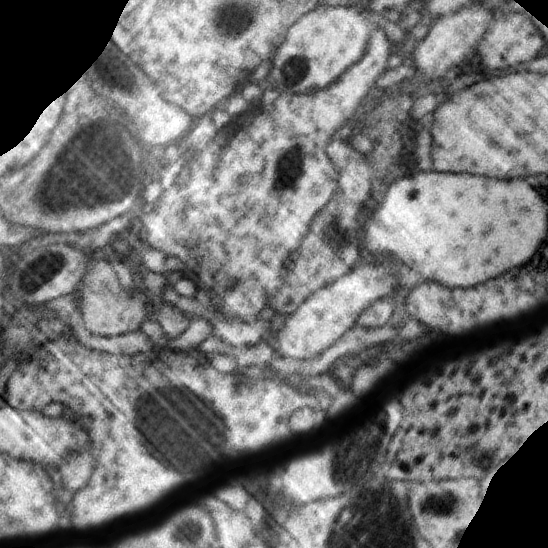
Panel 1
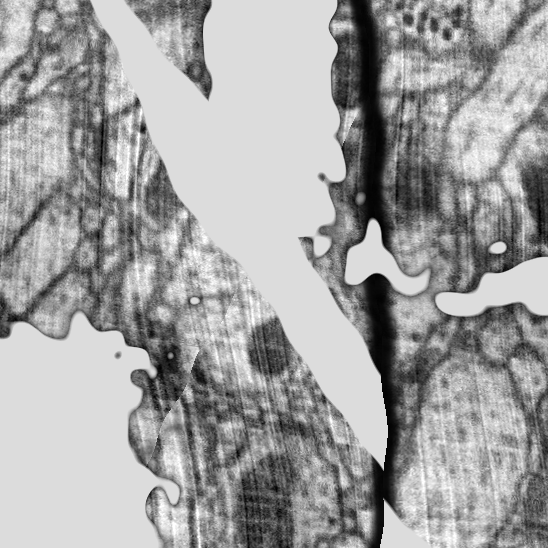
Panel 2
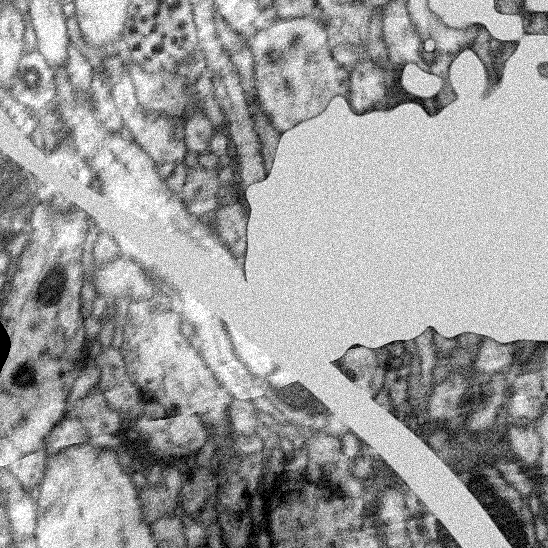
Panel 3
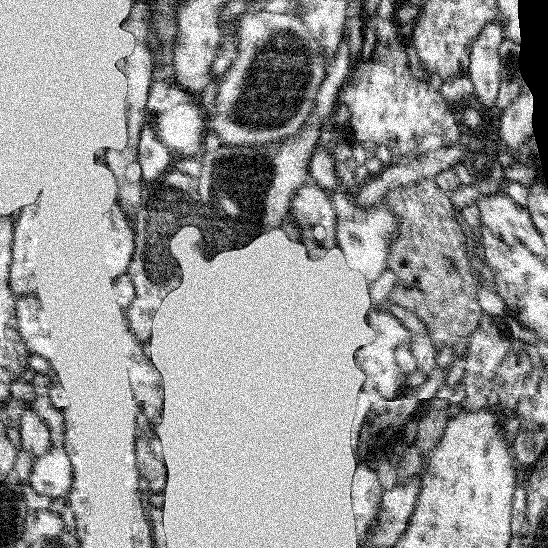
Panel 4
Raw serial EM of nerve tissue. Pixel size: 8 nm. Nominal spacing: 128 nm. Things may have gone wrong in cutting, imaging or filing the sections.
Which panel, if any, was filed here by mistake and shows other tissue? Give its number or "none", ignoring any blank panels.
1

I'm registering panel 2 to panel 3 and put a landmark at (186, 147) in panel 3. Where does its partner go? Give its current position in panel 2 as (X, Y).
(408, 113)

